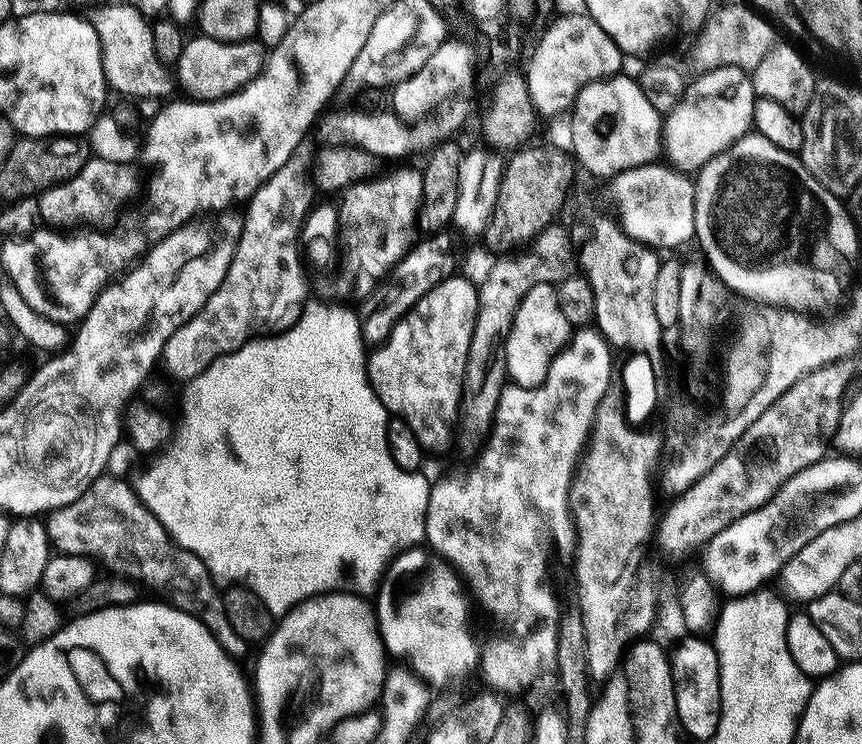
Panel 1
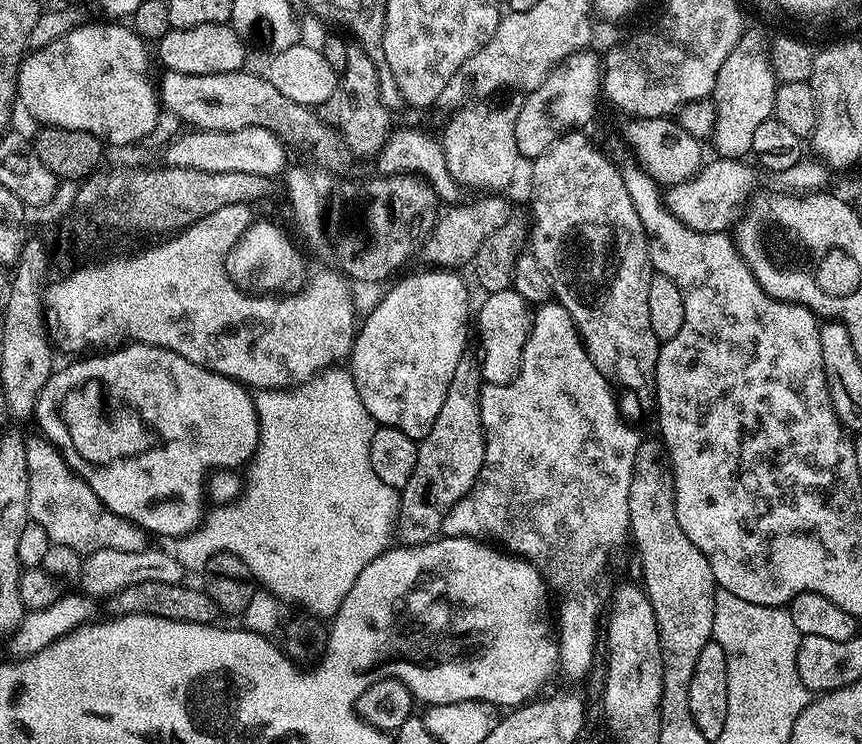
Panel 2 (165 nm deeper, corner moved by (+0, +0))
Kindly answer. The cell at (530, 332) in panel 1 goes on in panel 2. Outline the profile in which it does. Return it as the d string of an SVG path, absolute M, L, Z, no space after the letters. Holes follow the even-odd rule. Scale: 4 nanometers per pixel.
M513 287L487 293L483 298L484 305L480 308L480 336L484 339L484 379L489 384L511 384L524 361L524 347L532 333L534 312L528 300L522 298L522 294L518 294Z

